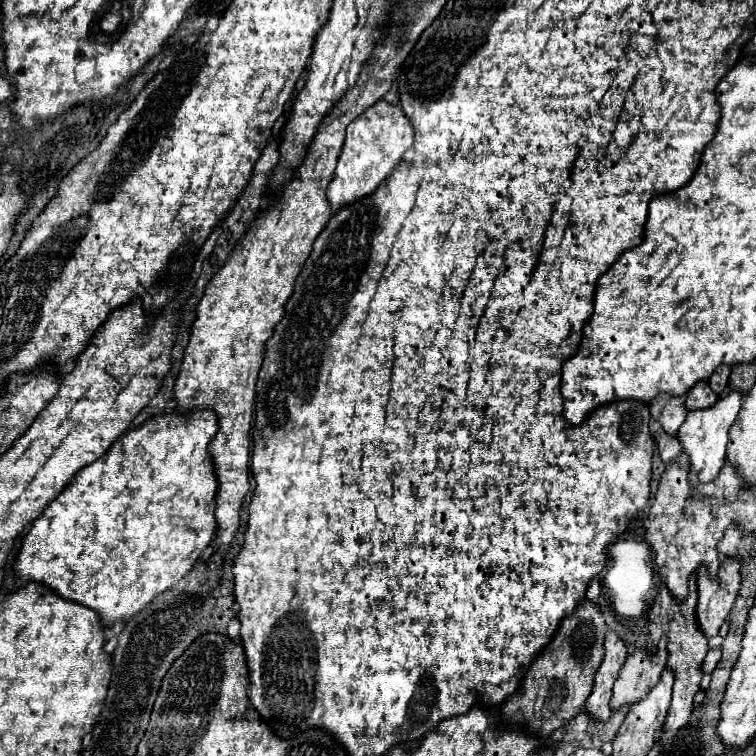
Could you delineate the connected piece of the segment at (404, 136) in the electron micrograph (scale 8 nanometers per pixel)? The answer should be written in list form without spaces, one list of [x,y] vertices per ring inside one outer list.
[[[379,100],[377,104],[367,108],[347,126],[347,136],[339,156],[339,164],[327,188],[327,198],[331,202],[331,208],[339,210],[343,204],[351,204],[357,198],[371,194],[381,184],[381,180],[385,180],[391,174],[401,156],[407,150],[411,150],[411,144],[413,144],[413,126],[399,104]]]

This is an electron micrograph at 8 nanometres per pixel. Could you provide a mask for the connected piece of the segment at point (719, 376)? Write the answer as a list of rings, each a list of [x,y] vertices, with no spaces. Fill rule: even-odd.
[[[719,366],[719,368],[717,368],[717,372],[709,378],[709,384],[711,384],[713,392],[721,394],[721,392],[725,390],[727,380],[729,380],[729,374],[731,374],[731,368],[729,368],[729,366]]]

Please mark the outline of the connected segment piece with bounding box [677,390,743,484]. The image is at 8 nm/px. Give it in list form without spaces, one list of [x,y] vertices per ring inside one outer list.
[[[735,390],[735,392],[729,392],[725,398],[719,398],[711,408],[699,408],[699,410],[691,410],[687,414],[685,422],[679,428],[677,438],[681,440],[683,452],[687,452],[691,458],[691,474],[689,474],[691,484],[711,482],[719,474],[721,466],[725,464],[727,432],[739,414],[741,402],[743,402],[743,392]]]

